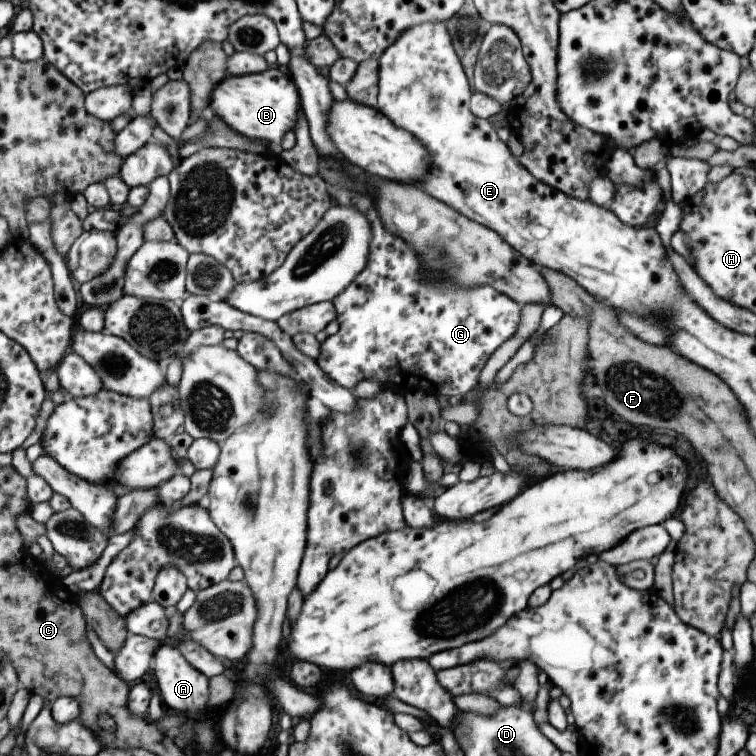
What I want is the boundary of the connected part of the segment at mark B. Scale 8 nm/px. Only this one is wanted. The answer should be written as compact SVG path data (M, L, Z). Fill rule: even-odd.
M268 67L257 74L226 75L209 96L208 107L212 116L225 122L225 126L247 138L267 142L270 154L279 154L279 144L287 131L291 132L299 116L299 95L293 81L280 67Z

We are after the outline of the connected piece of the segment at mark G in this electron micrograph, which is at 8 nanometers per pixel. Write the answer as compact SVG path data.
M333 186L331 203L355 206L357 212L365 214L371 226L371 240L365 268L332 300L338 329L320 344L315 364L327 378L350 391L357 382L373 378L381 384L382 390L402 397L407 392L422 390L435 397L466 398L470 390L482 381L479 372L487 358L517 330L521 307L491 286L435 286L433 282L421 278L415 250L407 242L397 238L397 235L385 230L369 194L355 192L353 188Z

